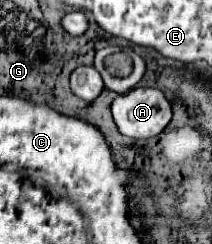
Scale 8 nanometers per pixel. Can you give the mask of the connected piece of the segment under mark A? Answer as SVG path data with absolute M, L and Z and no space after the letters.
M133 88L117 96L111 110L119 132L135 140L157 136L171 120L171 104L157 88Z

